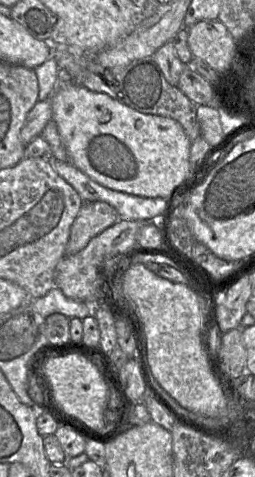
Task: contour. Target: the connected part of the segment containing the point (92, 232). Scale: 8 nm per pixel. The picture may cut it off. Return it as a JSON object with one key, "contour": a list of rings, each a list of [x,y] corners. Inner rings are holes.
{"contour":[[[84,202],[71,226],[65,256],[72,256],[84,249],[90,240],[119,220],[114,207],[106,202]]]}

